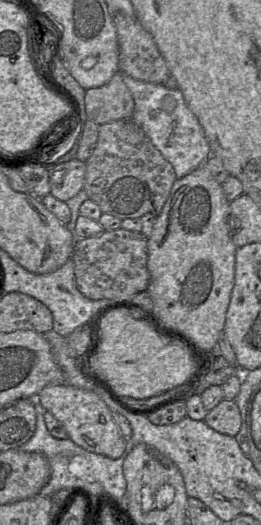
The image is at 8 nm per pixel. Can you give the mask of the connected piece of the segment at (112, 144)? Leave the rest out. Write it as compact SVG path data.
M132 118L99 126L97 145L86 161L84 191L102 213L120 220L141 218L147 213L157 217L176 180L172 165Z

